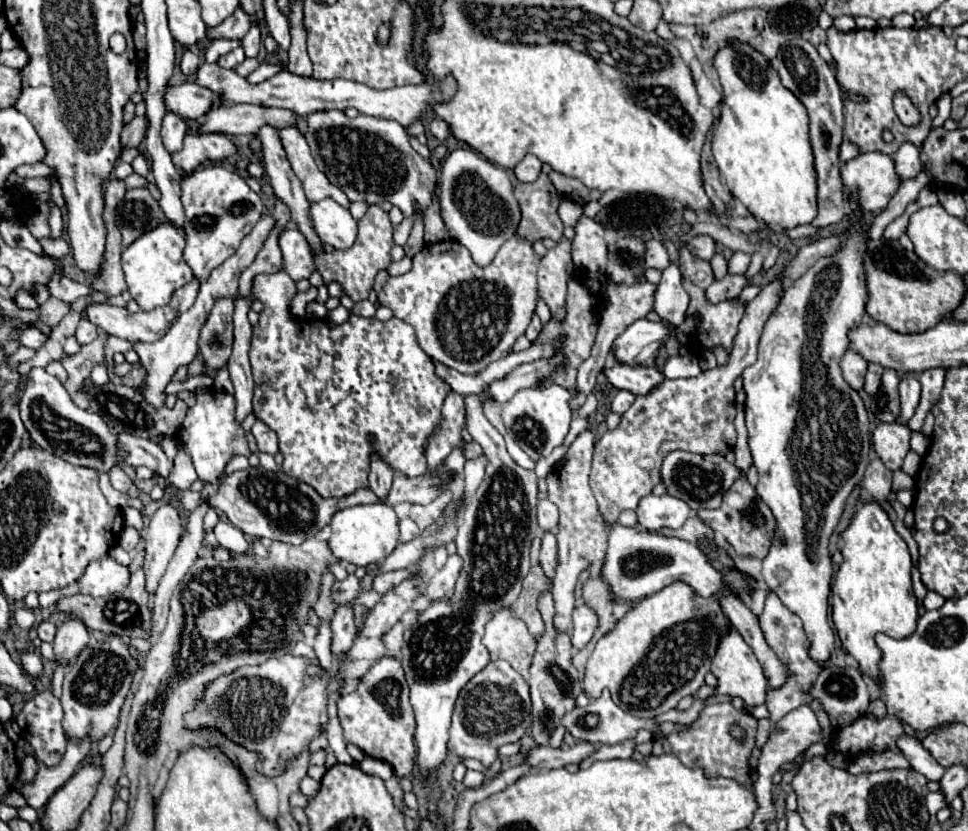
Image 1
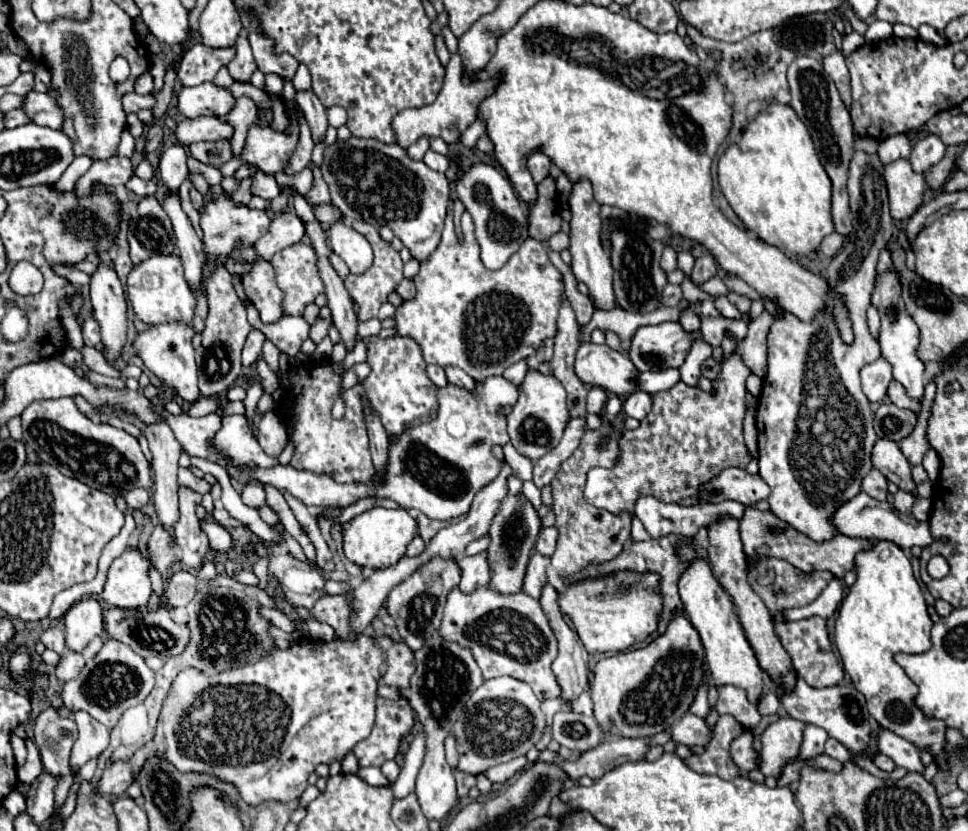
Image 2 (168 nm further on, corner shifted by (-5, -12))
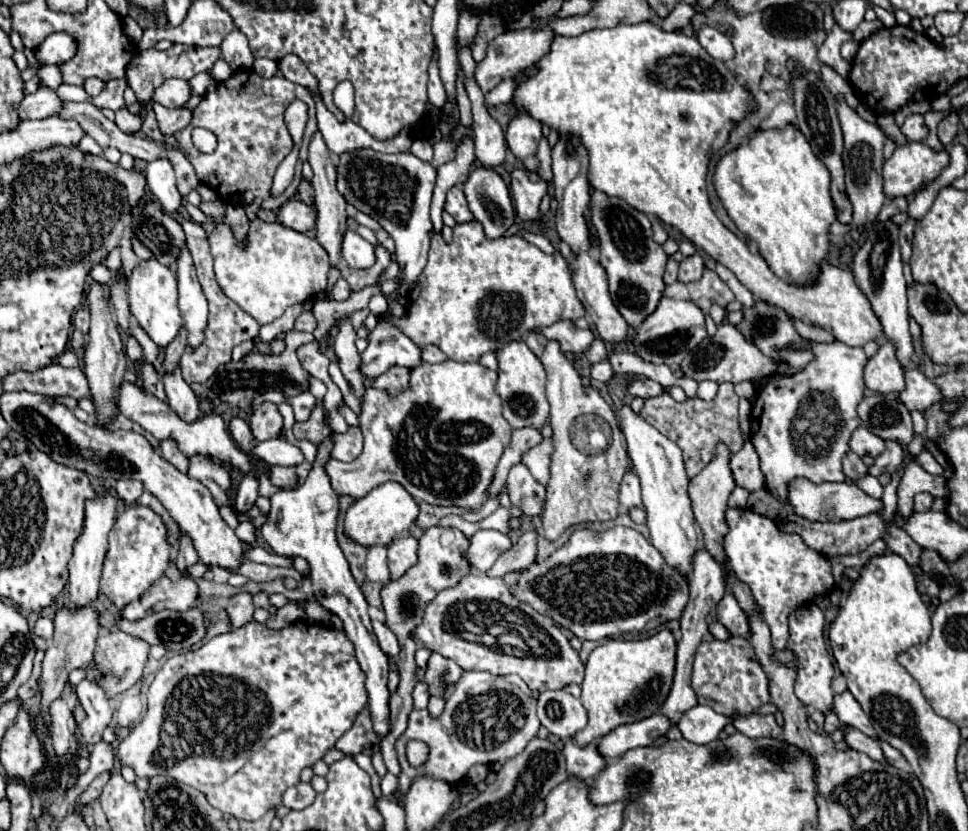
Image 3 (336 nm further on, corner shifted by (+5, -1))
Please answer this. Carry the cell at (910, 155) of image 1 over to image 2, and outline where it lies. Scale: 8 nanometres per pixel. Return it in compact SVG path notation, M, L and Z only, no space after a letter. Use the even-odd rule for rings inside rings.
M929 135L915 143L909 163L915 173L925 173L931 165L935 165L943 157L943 151L946 151L943 141L937 135Z

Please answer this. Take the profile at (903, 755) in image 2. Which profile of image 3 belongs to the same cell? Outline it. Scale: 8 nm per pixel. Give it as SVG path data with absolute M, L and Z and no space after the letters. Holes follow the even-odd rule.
M849 690L841 692L841 694L835 694L835 702L833 702L833 710L835 714L839 716L839 720L847 726L853 726L857 730L861 730L863 734L875 738L877 734L873 732L873 726L871 726L871 720L865 716L863 708L859 706L859 702L853 698L853 694Z

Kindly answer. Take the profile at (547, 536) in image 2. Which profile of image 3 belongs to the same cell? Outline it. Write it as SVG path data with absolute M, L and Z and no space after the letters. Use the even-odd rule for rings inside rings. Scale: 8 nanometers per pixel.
M529 530L525 532L509 552L503 552L497 562L485 572L487 576L493 576L493 578L501 578L505 576L507 572L517 572L517 570L523 570L527 568L529 564L533 564L535 560L535 554L537 554L537 532L535 530Z

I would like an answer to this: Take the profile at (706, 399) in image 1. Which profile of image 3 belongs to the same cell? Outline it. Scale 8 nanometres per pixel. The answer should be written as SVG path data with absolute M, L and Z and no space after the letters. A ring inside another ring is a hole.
M721 384L717 396L709 402L705 402L701 398L689 398L687 402L677 402L669 396L669 392L663 392L661 396L645 400L641 416L683 450L685 468L689 472L689 478L693 478L713 458L713 448L715 448L717 440L725 440L725 444L729 444L731 452L737 452L743 446L739 414L737 414L737 400L739 400L739 396L735 394L733 384Z

